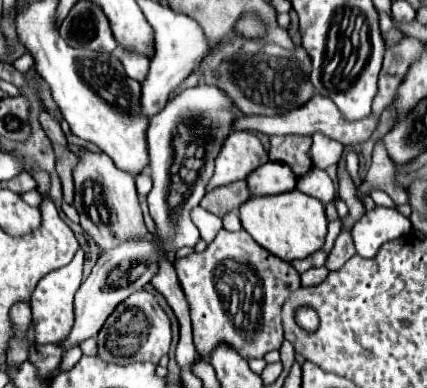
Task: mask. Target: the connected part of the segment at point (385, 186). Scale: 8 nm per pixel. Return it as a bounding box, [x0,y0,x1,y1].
[357,137,407,205]

